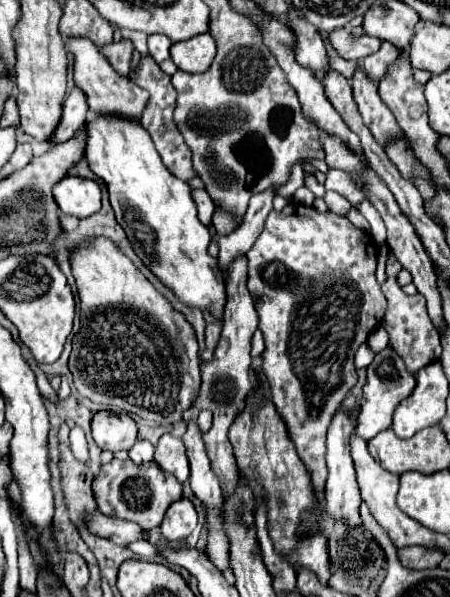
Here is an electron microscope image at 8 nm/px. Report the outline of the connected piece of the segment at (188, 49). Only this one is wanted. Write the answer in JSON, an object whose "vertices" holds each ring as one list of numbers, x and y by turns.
{"vertices":[[198,34,190,40,176,42,170,48,170,58,184,72,206,72,214,60,216,44,210,34]]}

